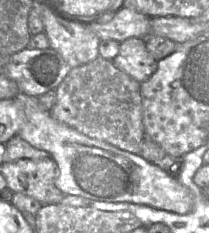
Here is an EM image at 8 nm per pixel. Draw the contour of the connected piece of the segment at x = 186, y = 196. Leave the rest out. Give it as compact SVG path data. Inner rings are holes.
M19 94L18 98L24 110L24 123L17 135L33 147L51 155L58 168L55 185L64 195L146 205L179 215L193 210L193 194L177 177L148 162L140 154L133 154L104 141L89 138L57 121L48 110L40 106L38 97Z

